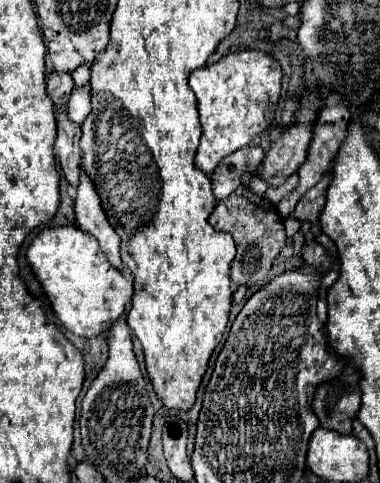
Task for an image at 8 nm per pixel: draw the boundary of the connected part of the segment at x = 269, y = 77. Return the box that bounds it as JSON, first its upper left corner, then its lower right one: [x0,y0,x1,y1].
[190,50,280,174]

